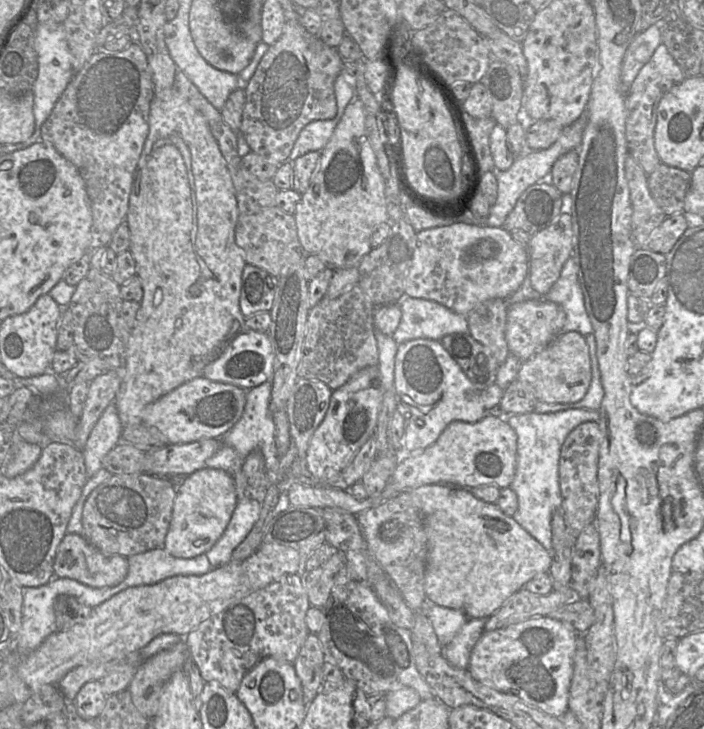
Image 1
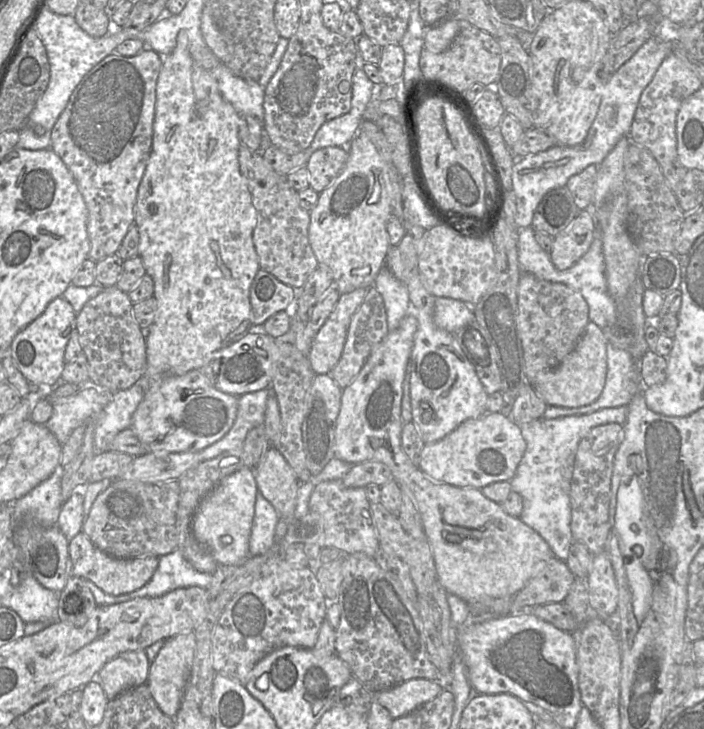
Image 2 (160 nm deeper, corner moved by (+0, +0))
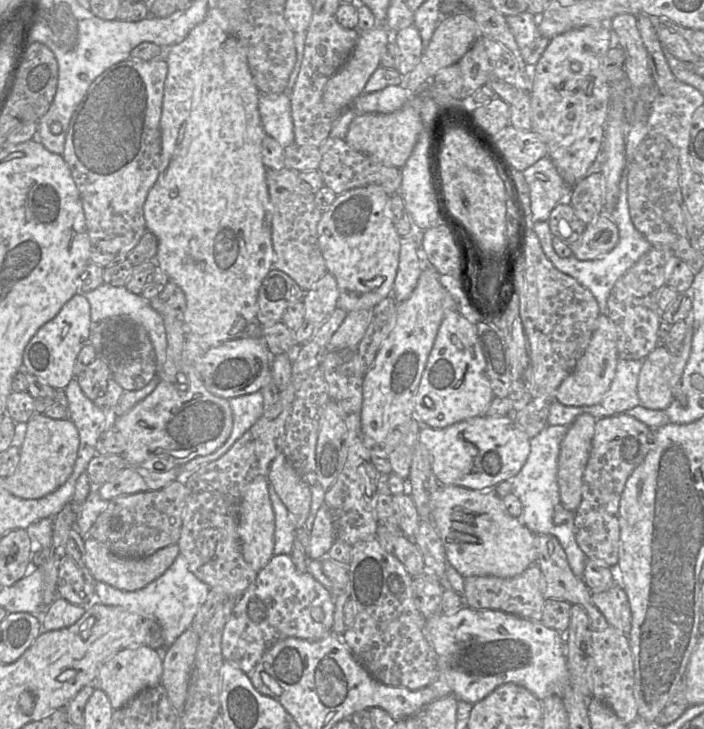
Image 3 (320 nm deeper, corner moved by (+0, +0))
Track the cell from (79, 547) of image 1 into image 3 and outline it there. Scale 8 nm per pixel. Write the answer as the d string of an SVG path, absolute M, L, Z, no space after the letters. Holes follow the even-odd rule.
M84 539L85 566L92 577L123 591L137 591L159 578L180 554L177 544L162 548L145 558L121 558L113 554L104 544L92 539Z

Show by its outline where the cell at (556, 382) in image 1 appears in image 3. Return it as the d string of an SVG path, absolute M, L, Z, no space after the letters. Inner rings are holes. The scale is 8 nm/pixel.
M600 314L589 344L573 372L558 387L555 400L566 406L588 407L598 404L608 392L619 360L618 333L607 315Z

